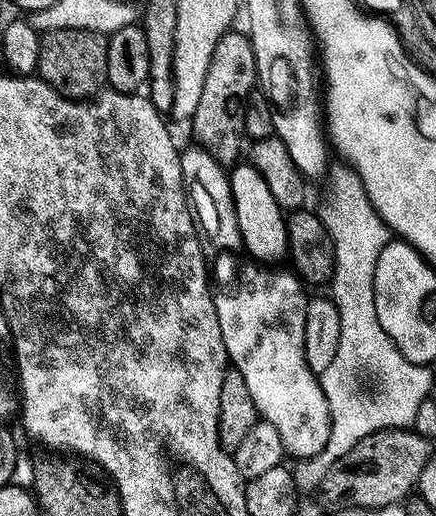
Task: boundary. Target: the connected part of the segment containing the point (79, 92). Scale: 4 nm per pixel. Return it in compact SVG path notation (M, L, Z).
M54 29L43 32L36 66L39 78L68 99L91 99L99 95L108 82L108 38L90 29Z

